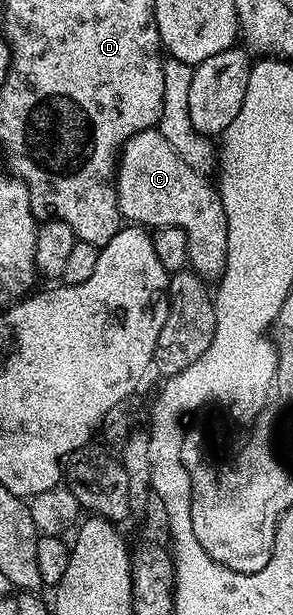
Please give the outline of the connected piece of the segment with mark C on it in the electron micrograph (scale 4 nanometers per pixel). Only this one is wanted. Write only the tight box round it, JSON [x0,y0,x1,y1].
[116,130,228,280]

